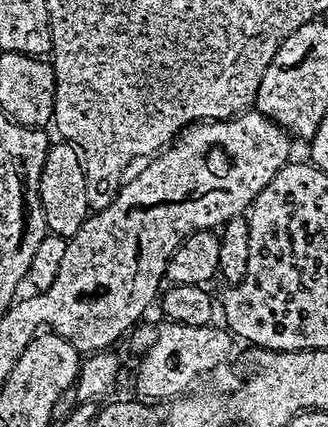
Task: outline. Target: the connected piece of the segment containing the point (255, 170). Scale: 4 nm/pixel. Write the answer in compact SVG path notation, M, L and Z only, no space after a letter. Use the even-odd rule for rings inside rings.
M245 112L237 114L234 118L221 118L212 120L212 136L216 136L218 148L230 148L230 154L224 152L226 160L226 176L216 182L216 190L208 192L204 200L196 200L192 204L198 206L164 206L154 208L146 212L114 212L110 208L101 205L96 211L89 213L88 218L78 228L78 232L68 239L66 253L62 255L62 264L58 268L58 276L54 276L54 284L46 290L48 302L58 302L58 298L72 298L70 302L98 302L100 298L108 298L110 294L118 294L124 290L124 286L134 286L144 276L144 268L150 266L148 258L164 258L167 262L174 256L176 249L186 241L191 234L199 230L212 230L223 227L231 218L239 218L251 207L252 202L270 184L270 180L282 167L290 161L288 153L294 145L293 139L287 130L282 129L278 123L257 114Z

